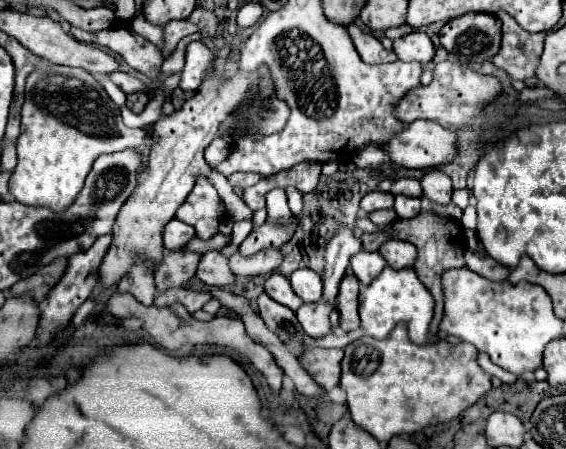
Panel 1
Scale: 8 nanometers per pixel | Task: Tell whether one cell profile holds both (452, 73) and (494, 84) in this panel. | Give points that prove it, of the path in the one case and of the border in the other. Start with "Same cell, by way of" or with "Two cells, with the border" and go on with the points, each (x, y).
Same cell, by way of (472, 92)

